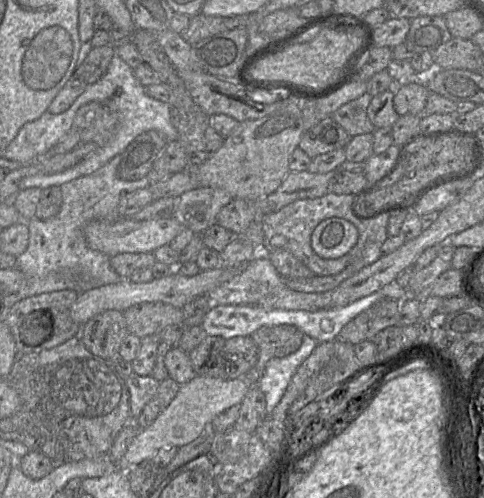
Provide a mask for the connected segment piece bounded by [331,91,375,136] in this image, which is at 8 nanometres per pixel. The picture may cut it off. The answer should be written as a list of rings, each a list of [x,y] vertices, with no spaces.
[[[367,91],[334,111],[331,115],[332,119],[351,136],[373,133],[375,128],[367,114],[372,97]]]

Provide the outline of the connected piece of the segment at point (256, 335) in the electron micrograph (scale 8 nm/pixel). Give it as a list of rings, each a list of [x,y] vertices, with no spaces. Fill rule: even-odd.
[[[291,325],[263,326],[257,329],[250,337],[258,348],[258,360],[242,378],[249,385],[255,386],[267,362],[296,352],[302,345],[303,336],[301,330]]]

